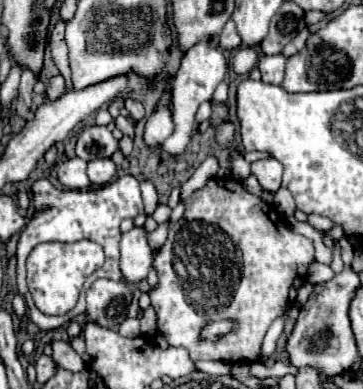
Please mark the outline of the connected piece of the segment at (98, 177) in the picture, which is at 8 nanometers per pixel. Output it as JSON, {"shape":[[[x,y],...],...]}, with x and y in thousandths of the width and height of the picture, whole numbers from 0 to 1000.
{"shape":[[[306,406],[251,411],[240,427],[240,452],[245,452],[251,473],[262,473],[262,478],[284,478],[284,473],[306,468],[317,458],[317,447],[322,447],[322,432]]]}

